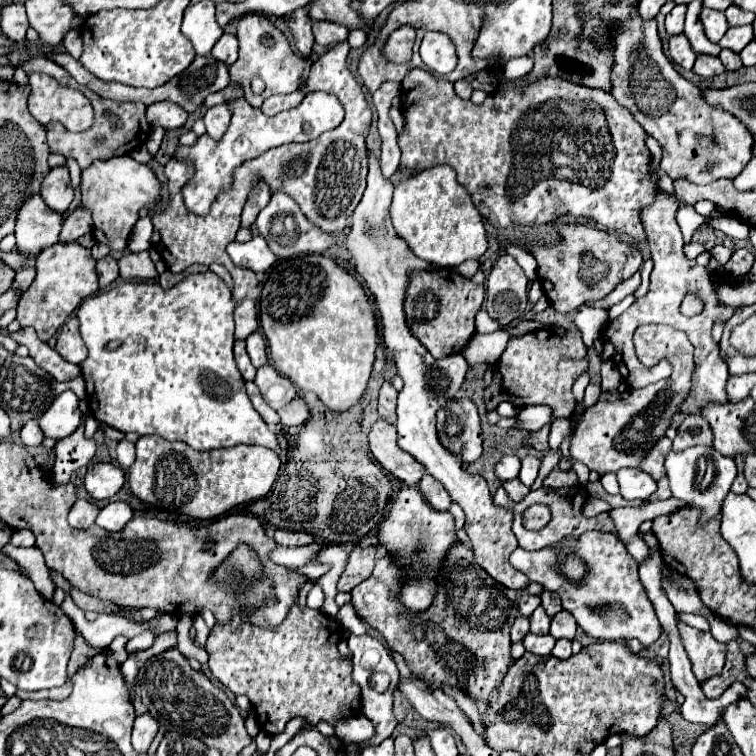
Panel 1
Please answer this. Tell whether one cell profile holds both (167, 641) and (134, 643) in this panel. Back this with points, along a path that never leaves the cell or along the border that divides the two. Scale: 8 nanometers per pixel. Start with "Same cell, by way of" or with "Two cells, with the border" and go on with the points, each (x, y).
Two cells, with the border (140, 651), (145, 651), (149, 649), (149, 647), (151, 647), (155, 642), (156, 638)

